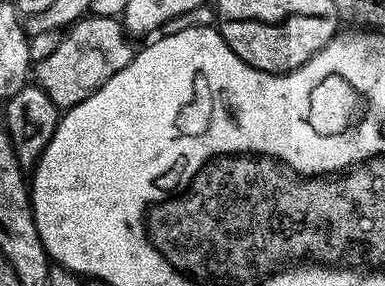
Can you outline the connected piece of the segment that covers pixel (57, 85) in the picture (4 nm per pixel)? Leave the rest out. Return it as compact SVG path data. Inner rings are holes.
M85 16L68 27L58 48L54 48L46 60L35 63L35 85L41 86L58 108L71 108L85 102L98 87L110 80L110 76L122 72L122 68L132 62L134 45L131 41L133 39L119 17Z

